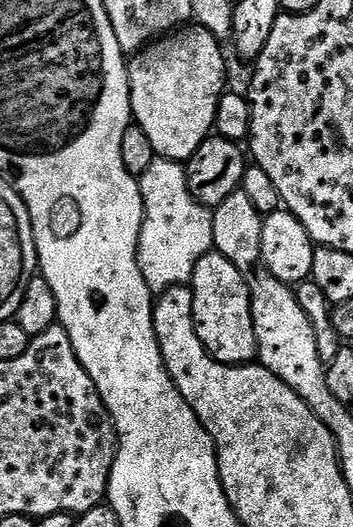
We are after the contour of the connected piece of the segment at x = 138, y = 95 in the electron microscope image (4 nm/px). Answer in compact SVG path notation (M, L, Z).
M190 24L151 42L129 59L130 112L136 125L152 140L157 157L185 163L205 138L211 137L218 100L224 93L222 85L226 82L226 62L218 46L221 46L219 39L214 38L212 32Z

